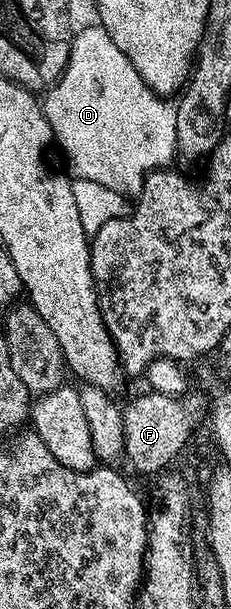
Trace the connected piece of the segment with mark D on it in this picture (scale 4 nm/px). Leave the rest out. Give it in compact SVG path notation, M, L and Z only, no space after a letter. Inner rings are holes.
M93 26L93 28L84 28L81 32L79 29L73 35L72 53L64 73L51 88L47 89L45 96L48 97L43 97L42 100L44 113L52 127L55 143L57 145L60 143L60 148L68 159L67 171L75 179L98 182L102 186L107 186L109 190L118 190L118 194L136 198L144 189L146 178L152 173L150 164L159 169L161 166L171 165L168 163L171 162L172 156L177 155L178 118L175 103L171 99L157 96L153 88L146 86L138 70L134 70L130 58L126 58L126 54L122 54L122 50L114 46L105 28ZM122 80L124 84L128 82L128 86L132 86L128 88L128 92L132 90L132 94L136 94L140 102L138 106L142 108L140 110L142 118L136 124L138 128L132 122L132 128L128 128L130 132L120 132L120 82Z

